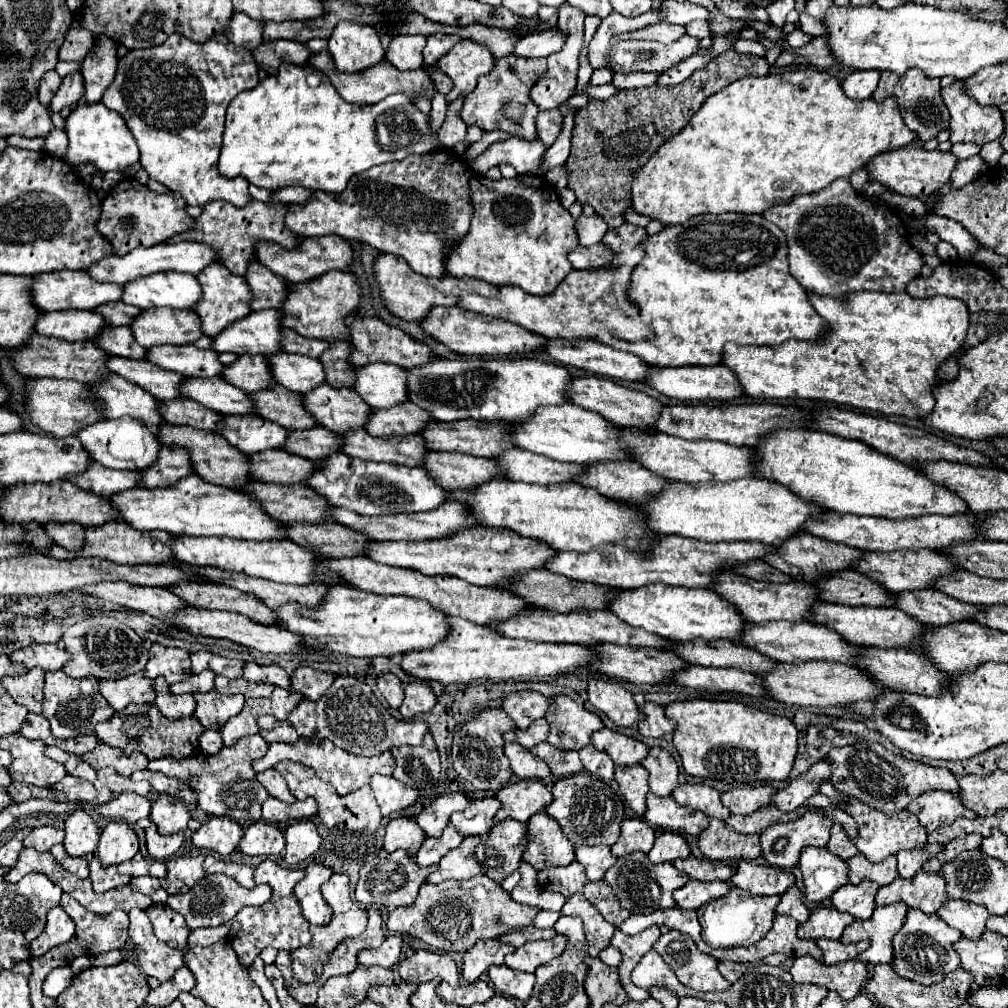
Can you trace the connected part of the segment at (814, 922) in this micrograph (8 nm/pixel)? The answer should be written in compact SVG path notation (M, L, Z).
M817 908L811 912L809 920L805 924L799 924L797 936L799 938L833 938L839 940L845 926L849 926L855 918L851 914L843 914L835 908Z

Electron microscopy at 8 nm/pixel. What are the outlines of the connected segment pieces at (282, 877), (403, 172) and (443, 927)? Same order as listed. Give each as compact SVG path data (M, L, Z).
M265 860L255 870L255 882L257 884L269 884L273 888L273 896L267 904L259 908L243 908L237 918L231 924L231 930L227 934L227 942L233 946L239 962L243 966L251 966L251 962L261 954L263 948L273 946L277 950L295 950L299 946L307 946L311 942L309 934L309 922L301 916L301 906L293 894L295 884L303 878L305 870L289 870L281 868L279 864Z
M449 148L433 150L425 156L411 156L401 162L391 162L375 166L363 174L351 178L343 194L313 192L305 204L289 204L285 226L299 238L337 234L345 240L357 240L371 244L379 252L389 252L401 256L417 274L423 276L443 276L443 250L445 242L455 242L469 230L473 216L473 206L469 198L469 178L471 168L463 156L457 156Z
M477 874L471 880L447 880L441 884L423 884L419 890L417 900L411 906L395 908L389 914L387 928L391 932L409 934L423 942L427 942L433 950L447 952L447 954L463 954L467 952L477 940L491 940L497 938L515 926L529 926L533 924L535 914L539 912L537 906L527 906L511 900L511 896L501 888L501 884L493 882L491 878Z

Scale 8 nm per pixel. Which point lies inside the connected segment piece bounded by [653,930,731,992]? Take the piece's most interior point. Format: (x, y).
(696, 970)

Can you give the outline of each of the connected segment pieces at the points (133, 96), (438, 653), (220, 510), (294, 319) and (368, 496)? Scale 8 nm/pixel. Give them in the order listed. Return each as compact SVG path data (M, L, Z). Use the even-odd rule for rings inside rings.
M171 34L159 46L129 50L119 60L117 76L103 94L101 102L125 118L127 128L139 146L139 162L151 180L165 184L171 192L179 192L191 206L203 206L209 200L227 200L241 208L251 198L247 190L249 182L243 178L223 178L217 170L217 161L225 128L225 110L239 92L251 90L259 84L257 70L259 66L255 64L251 50L243 50L233 42L227 42L223 34L203 44L193 42L183 34Z
M447 616L449 634L443 642L437 642L431 650L413 650L403 654L403 672L419 680L437 680L441 684L471 684L479 680L491 682L517 682L537 680L559 674L569 674L585 668L593 660L593 652L579 644L545 644L531 640L511 640L495 634L487 626L467 622L463 618Z
M189 474L177 484L165 488L149 490L135 486L135 490L113 494L109 502L123 522L143 532L163 530L173 536L229 536L243 540L283 540L287 536L287 528L263 514L257 500L233 488L203 482L197 474Z
M331 270L315 280L291 284L291 294L287 294L287 302L279 308L281 326L295 330L305 338L321 338L321 340L347 340L347 328L343 324L345 316L349 316L359 306L361 288L353 274Z
M331 454L331 458L323 458L323 462L315 464L315 478L305 484L309 484L317 494L323 494L323 498L327 498L333 506L341 506L363 516L425 512L441 506L447 496L447 492L439 488L421 468L407 468L389 462L367 462L345 454Z

